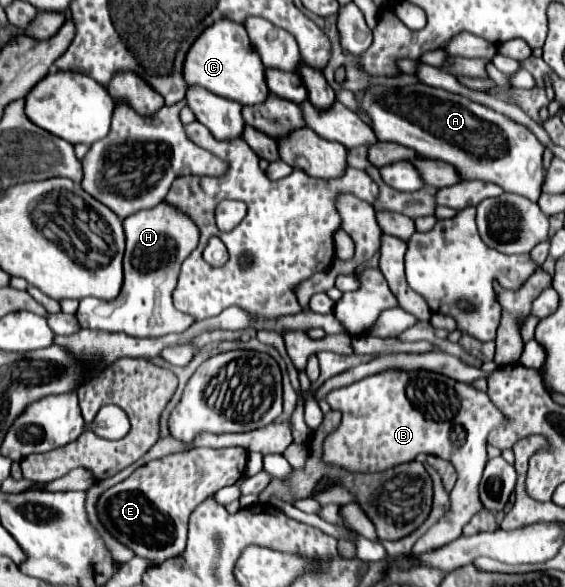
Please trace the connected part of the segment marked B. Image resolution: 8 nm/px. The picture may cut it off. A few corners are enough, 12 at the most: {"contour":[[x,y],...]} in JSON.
{"contour":[[388,370],[332,390],[322,460],[352,474],[452,462],[450,508],[414,554],[484,510],[486,392]]}

